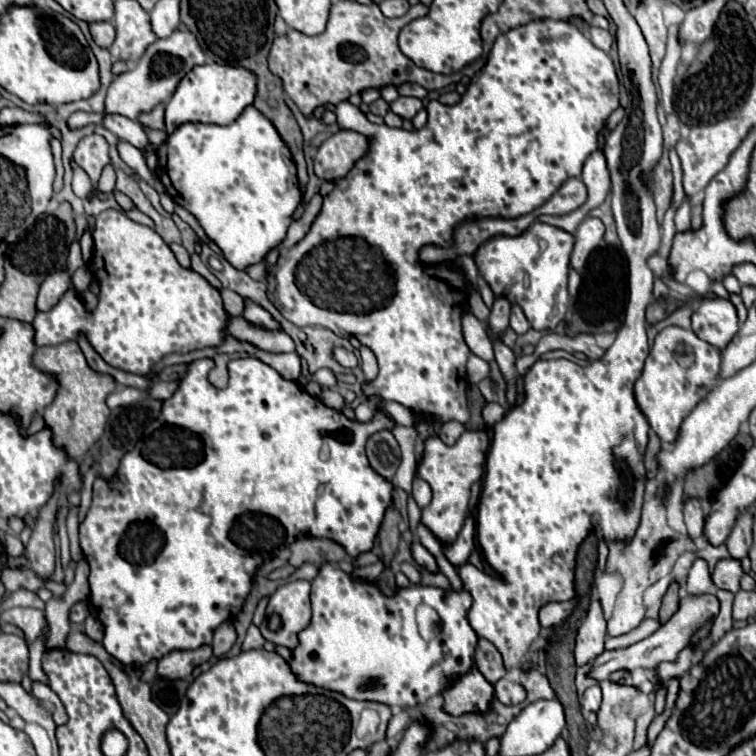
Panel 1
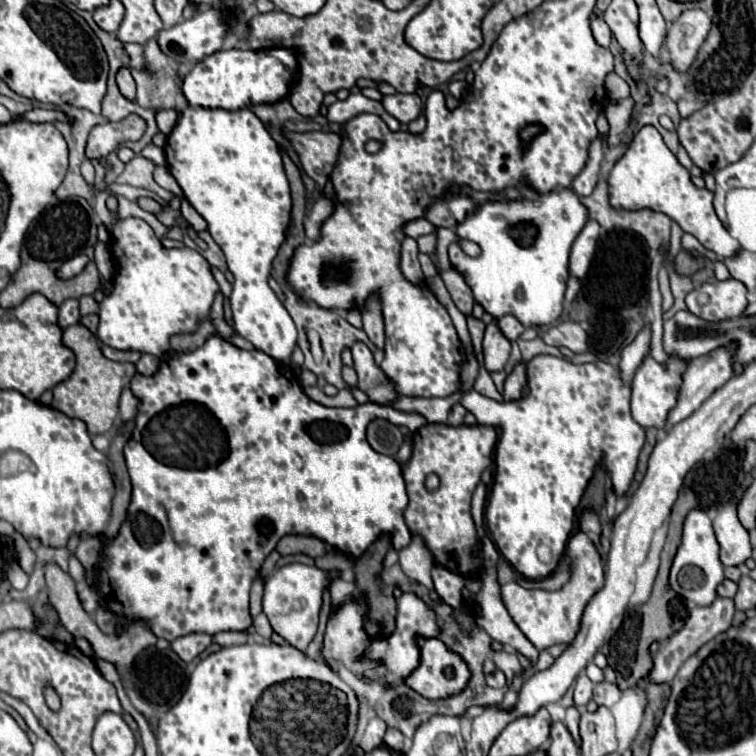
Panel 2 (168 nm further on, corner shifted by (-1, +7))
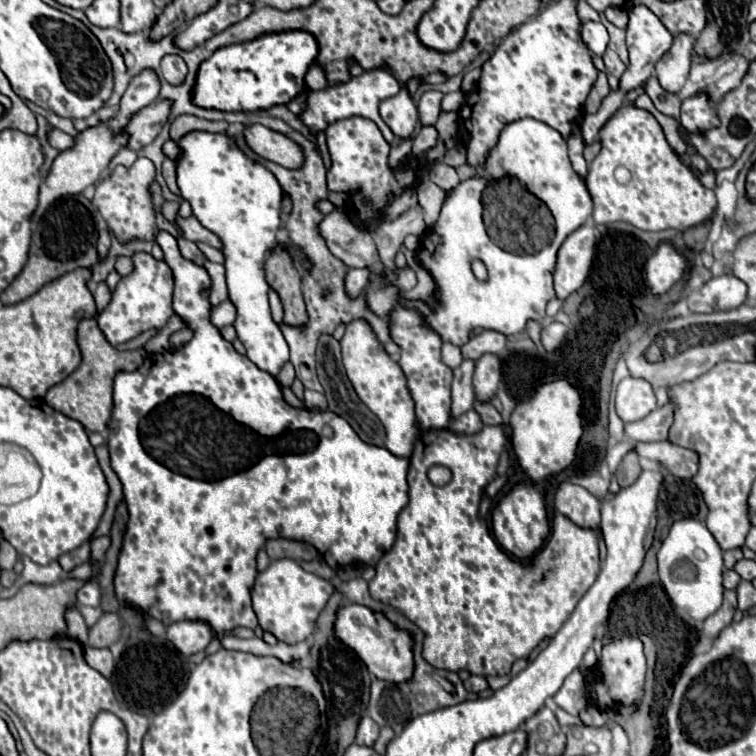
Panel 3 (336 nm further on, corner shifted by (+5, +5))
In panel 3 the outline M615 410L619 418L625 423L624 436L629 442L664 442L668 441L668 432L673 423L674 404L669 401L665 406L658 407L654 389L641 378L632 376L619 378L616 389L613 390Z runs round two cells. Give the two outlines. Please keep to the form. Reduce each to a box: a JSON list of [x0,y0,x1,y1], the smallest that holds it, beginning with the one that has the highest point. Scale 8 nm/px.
[[612,375,658,423],[624,401,674,442]]

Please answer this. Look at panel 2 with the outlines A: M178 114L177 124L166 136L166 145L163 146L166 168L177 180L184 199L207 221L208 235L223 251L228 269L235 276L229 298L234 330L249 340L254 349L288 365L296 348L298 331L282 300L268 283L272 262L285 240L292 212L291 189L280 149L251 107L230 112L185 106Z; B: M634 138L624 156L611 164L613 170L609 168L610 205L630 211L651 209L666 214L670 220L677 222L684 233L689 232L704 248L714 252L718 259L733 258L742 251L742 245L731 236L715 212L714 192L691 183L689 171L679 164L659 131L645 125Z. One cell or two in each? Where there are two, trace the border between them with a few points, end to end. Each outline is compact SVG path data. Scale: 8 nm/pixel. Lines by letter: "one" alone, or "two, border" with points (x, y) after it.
A: one
B: one

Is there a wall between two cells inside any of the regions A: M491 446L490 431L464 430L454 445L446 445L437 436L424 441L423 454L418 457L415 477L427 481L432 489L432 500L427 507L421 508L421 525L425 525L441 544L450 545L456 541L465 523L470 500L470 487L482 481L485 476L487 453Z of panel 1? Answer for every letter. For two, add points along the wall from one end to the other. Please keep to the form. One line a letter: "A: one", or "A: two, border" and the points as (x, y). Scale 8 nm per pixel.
A: one

